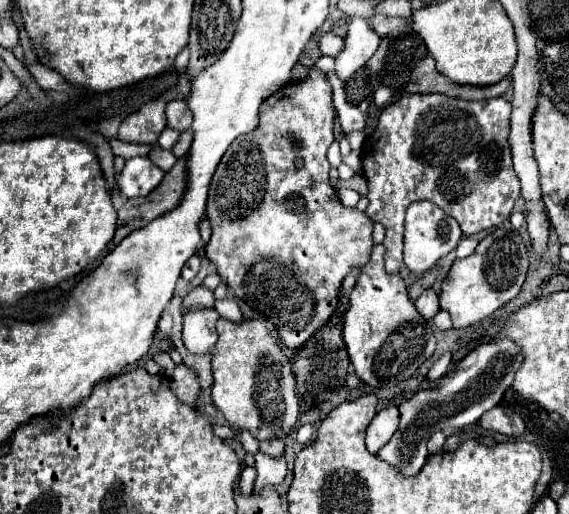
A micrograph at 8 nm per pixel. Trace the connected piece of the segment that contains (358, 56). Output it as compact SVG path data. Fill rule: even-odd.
M363 18L349 22L349 30L343 42L343 50L335 56L335 74L339 80L347 82L365 62L375 54L379 46L379 36L371 32L371 26Z

